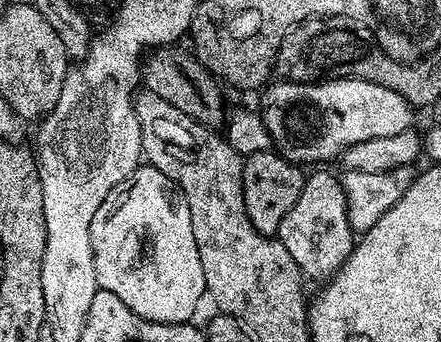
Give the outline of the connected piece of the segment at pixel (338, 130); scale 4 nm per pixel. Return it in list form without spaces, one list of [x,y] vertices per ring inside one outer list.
[[[325,77],[316,82],[278,82],[270,82],[264,88],[266,91],[261,99],[259,114],[277,154],[291,163],[325,165],[328,159],[336,160],[351,145],[359,145],[359,141],[371,141],[371,137],[392,137],[414,126],[414,108],[397,88],[385,88],[371,81],[348,77]]]

